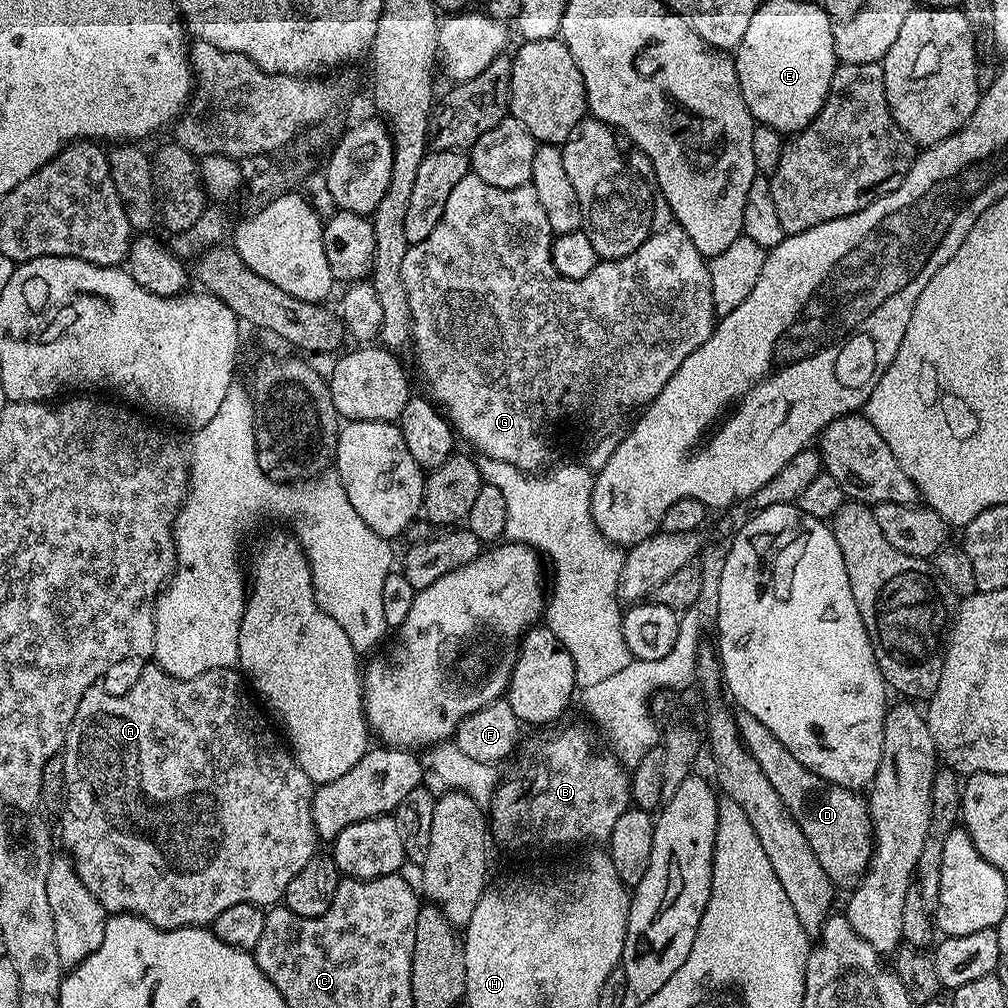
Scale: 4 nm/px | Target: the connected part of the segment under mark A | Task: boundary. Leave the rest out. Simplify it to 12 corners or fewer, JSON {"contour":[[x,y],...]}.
{"contour":[[235,667],[86,690],[60,836],[105,912],[279,905],[314,785]]}

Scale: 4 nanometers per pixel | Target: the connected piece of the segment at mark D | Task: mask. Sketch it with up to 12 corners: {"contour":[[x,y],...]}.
{"contour":[[740,712],[748,753],[837,889],[872,857],[859,791],[806,770]]}

